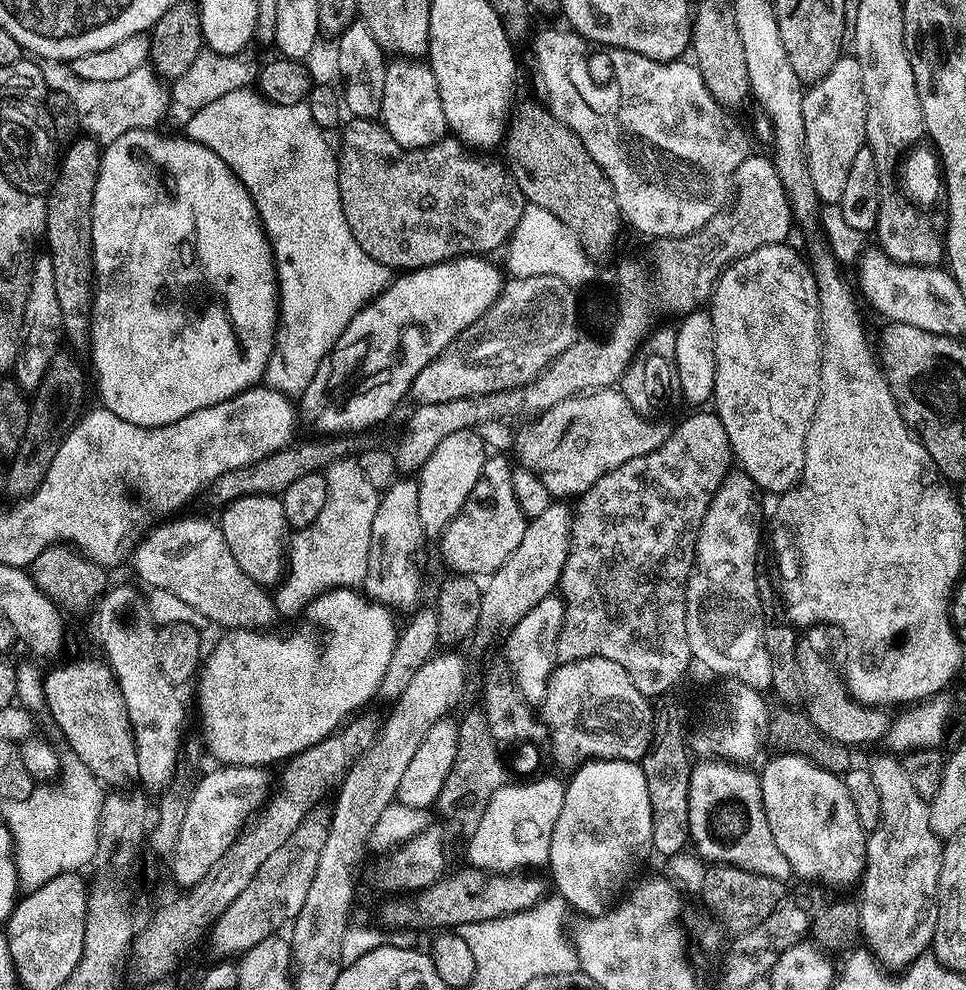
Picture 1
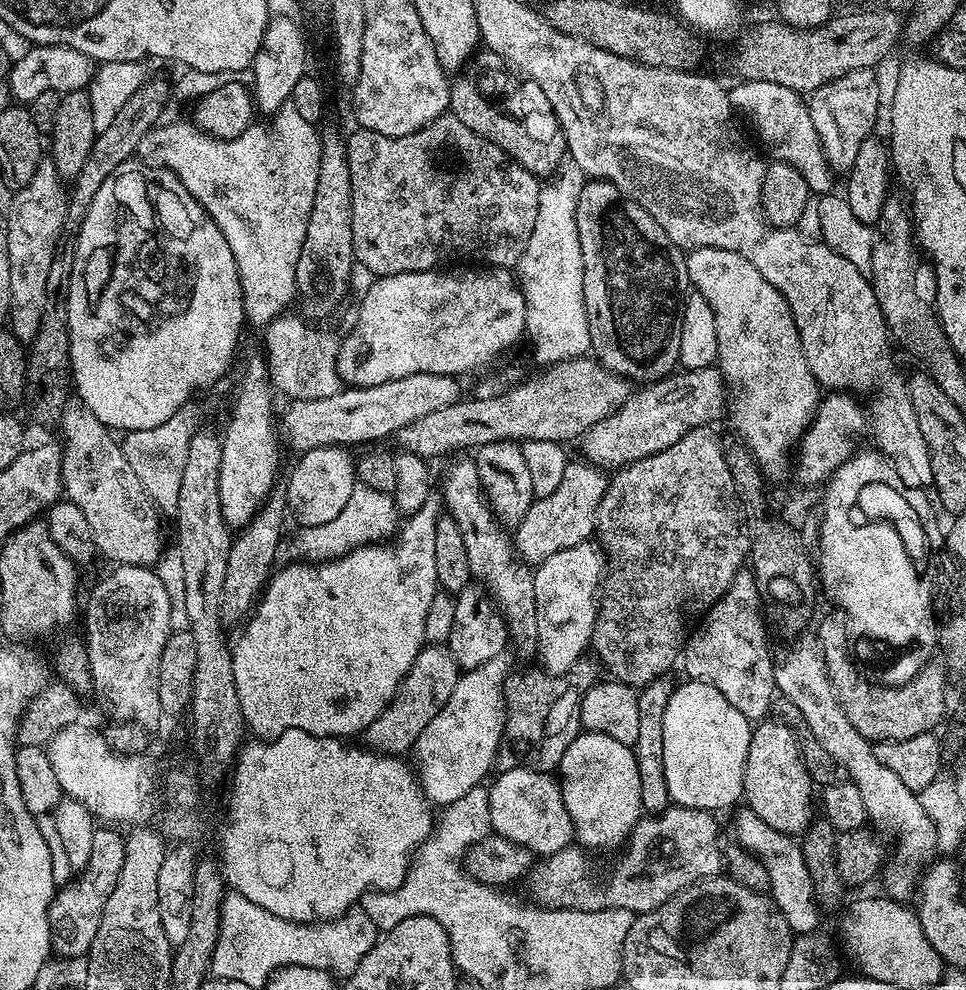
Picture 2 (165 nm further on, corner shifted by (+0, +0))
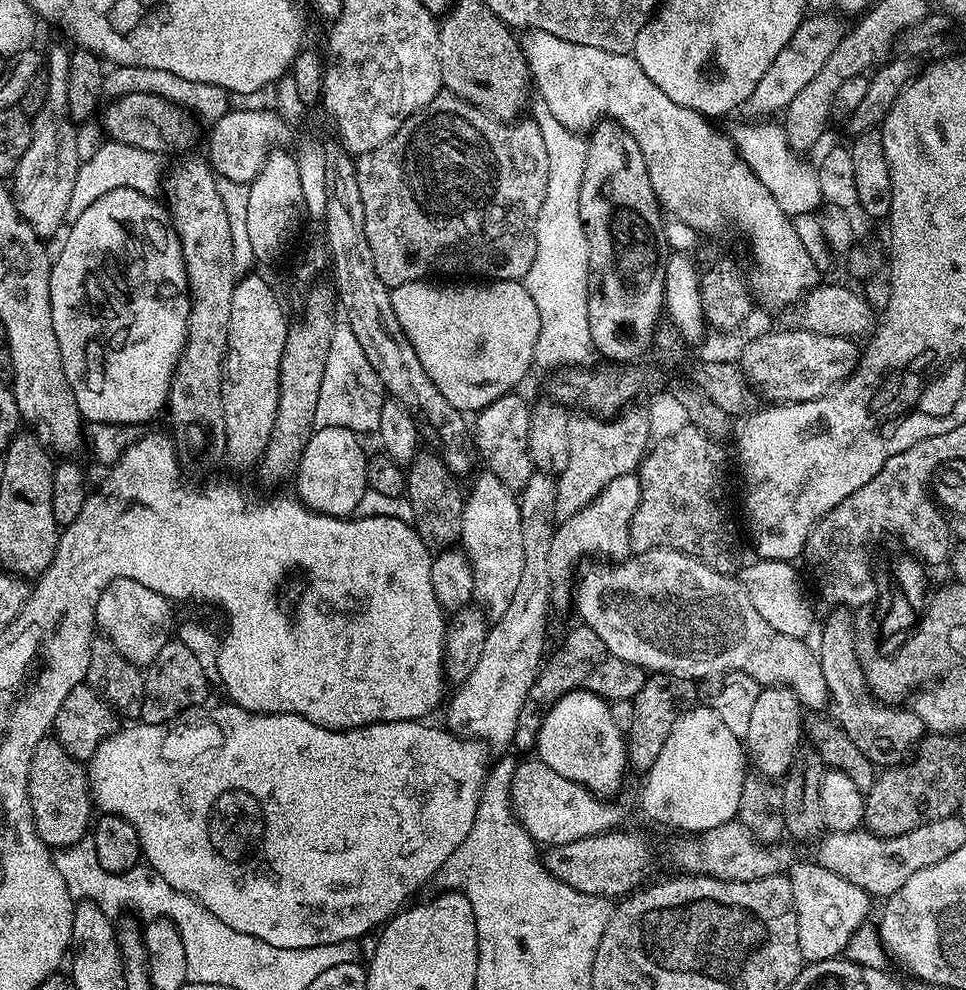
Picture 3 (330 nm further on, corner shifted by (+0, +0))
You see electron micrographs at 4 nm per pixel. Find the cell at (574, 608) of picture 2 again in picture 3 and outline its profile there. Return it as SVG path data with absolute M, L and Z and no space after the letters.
M633 474L630 476L619 476L610 482L600 493L592 499L582 510L578 510L569 520L560 520L556 524L556 532L550 542L550 574L552 575L552 599L557 605L569 603L570 584L567 584L568 575L572 572L572 563L580 560L583 556L596 556L592 558L603 558L608 562L619 562L627 560L633 555L632 543L630 542L630 522L634 518L634 512L638 510L640 501L640 477Z

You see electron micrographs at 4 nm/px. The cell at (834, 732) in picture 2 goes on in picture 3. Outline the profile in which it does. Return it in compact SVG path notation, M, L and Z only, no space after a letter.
M648 548L645 552L638 552L619 562L596 562L593 568L588 568L580 576L580 581L574 584L574 604L576 600L576 612L581 616L583 627L594 630L602 642L606 642L606 650L622 662L630 662L636 668L644 669L648 674L665 672L671 676L685 676L688 680L703 681L703 676L719 677L726 672L744 672L750 678L754 678L762 686L787 686L791 692L800 699L801 705L808 710L820 710L829 703L830 697L826 678L822 678L822 666L819 655L812 652L804 645L805 641L799 636L789 636L787 631L781 630L777 625L766 622L758 610L754 610L754 602L750 602L750 594L746 594L743 584L735 575L719 572L710 566L706 566L697 556L691 556L679 548Z

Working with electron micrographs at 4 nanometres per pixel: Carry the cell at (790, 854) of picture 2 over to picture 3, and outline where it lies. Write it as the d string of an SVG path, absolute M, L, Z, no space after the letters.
M815 862L793 863L786 875L794 894L798 914L798 946L805 961L837 959L847 949L854 930L861 928L869 919L868 893L862 890L862 886L854 886L854 882L846 882L846 878L838 878L838 874Z

